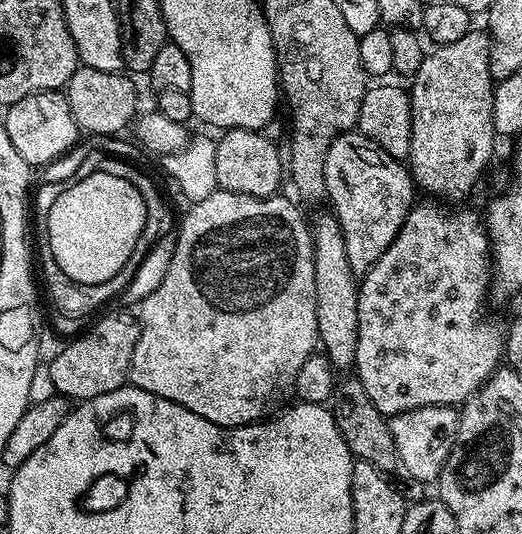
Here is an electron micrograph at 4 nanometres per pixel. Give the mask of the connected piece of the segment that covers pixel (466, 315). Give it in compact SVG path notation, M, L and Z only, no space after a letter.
M425 201L429 203L414 202L409 208L409 216L403 221L395 241L387 245L383 257L375 261L375 265L366 271L357 288L357 304L359 305L359 345L357 346L357 361L355 364L355 377L363 385L367 397L379 409L381 414L392 417L399 413L407 413L411 409L420 407L451 407L464 404L465 400L476 395L477 391L493 375L493 372L502 366L505 354L504 326L500 327L493 319L485 316L485 295L491 291L491 240L489 232L485 229L485 220L482 212L472 211L469 205L446 205L441 201Z

